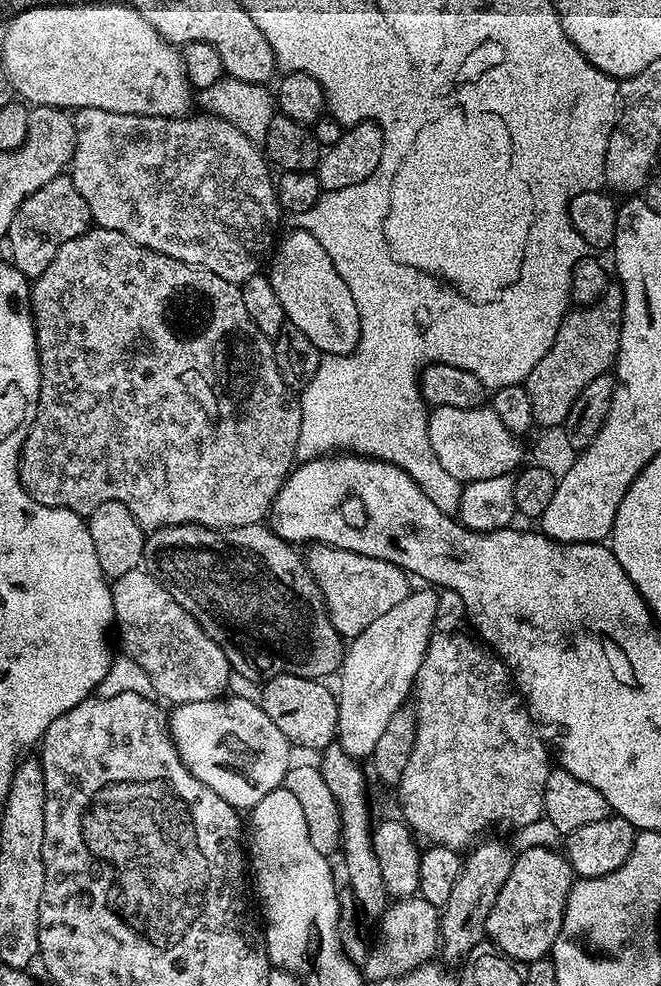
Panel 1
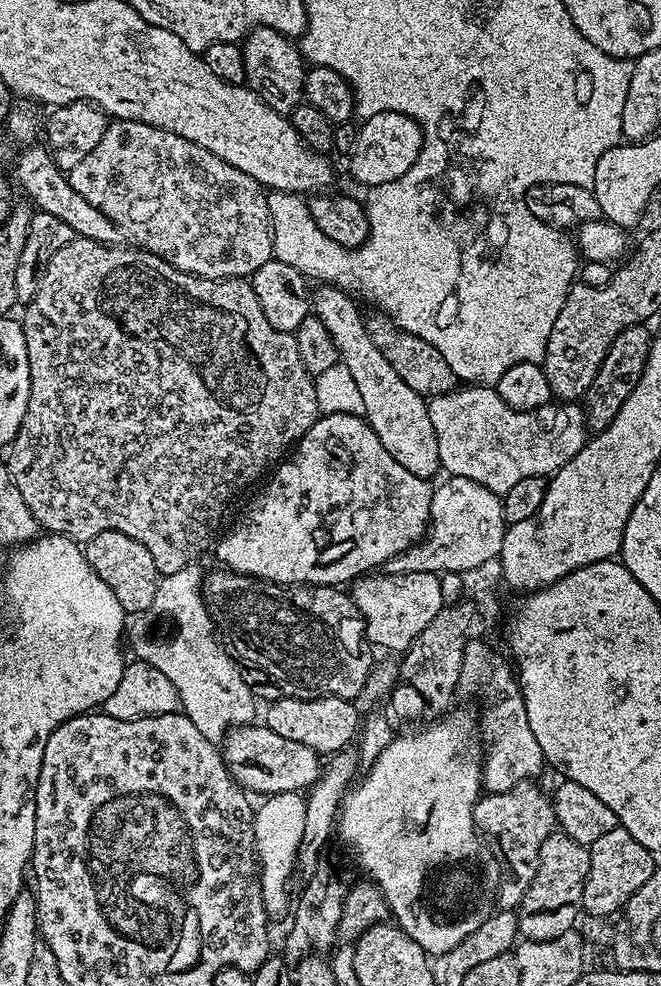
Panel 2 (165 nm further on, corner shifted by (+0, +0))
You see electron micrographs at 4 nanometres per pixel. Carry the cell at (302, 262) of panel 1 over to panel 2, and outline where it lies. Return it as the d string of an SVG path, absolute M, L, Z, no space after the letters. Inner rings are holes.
M335 286L317 288L320 289L317 292L315 289L310 300L311 307L314 309L314 315L322 322L322 326L326 326L326 330L330 330L330 338L334 338L334 346L340 355L339 363L350 370L350 374L358 386L358 394L362 394L364 419L368 421L374 434L378 434L382 446L386 446L386 450L390 450L390 458L394 458L394 462L398 462L398 466L406 466L406 470L410 470L410 474L431 481L432 475L435 472L439 473L441 467L438 438L434 434L434 422L430 422L428 400L419 396L414 390L410 390L410 386L406 386L406 382L402 382L402 378L398 378L394 366L390 366L390 362L386 362L386 354L382 354L378 350L378 346L374 346L374 342L370 342L370 334L364 326L365 319L356 309L355 302L357 303L357 301L342 288Z

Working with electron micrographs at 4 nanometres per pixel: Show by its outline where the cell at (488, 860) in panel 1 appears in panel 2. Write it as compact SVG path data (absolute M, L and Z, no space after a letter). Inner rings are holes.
M525 782L505 792L481 795L472 811L472 823L485 837L496 839L495 847L508 852L508 860L516 864L516 880L521 889L528 888L540 865L542 842L557 827L552 797L539 788L539 783Z

